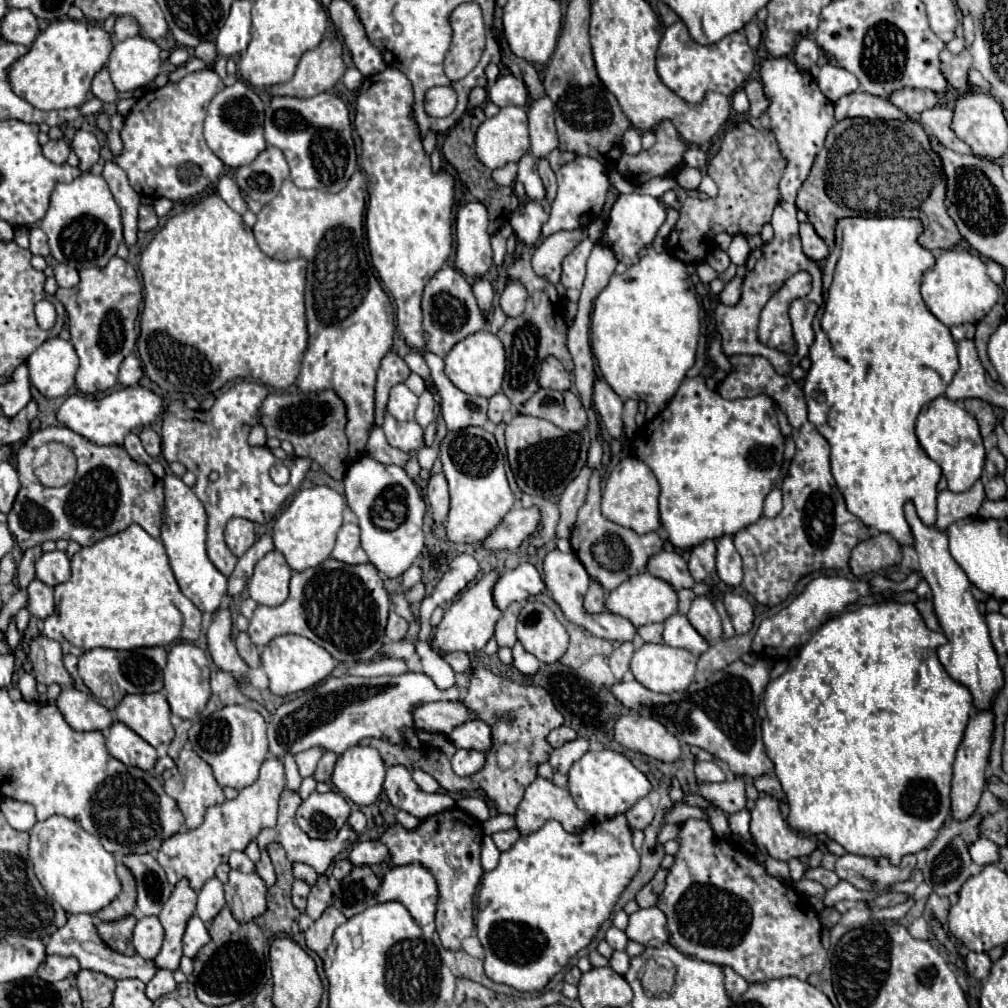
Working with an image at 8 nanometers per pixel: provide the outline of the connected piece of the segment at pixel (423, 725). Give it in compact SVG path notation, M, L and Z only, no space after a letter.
M436 701L424 703L414 711L414 727L428 733L448 735L458 725L478 719L474 711L470 711L462 701Z

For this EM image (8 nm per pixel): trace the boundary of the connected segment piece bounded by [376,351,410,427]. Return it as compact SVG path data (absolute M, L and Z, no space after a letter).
M390 351L378 369L378 381L376 381L376 425L382 427L386 417L386 401L392 385L402 383L410 375L408 365L402 357L398 357L394 351Z

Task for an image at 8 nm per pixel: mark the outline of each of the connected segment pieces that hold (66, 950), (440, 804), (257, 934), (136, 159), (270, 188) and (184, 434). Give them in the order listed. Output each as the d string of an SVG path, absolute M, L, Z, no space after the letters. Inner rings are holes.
M70 915L66 927L58 929L46 943L46 955L62 955L62 957L74 957L78 959L82 969L92 969L92 971L100 971L112 979L124 979L124 977L134 977L140 979L144 983L148 983L152 979L152 973L156 973L156 965L154 961L144 961L140 955L132 955L126 957L122 953L112 951L96 933L96 927L92 925L92 917L90 915Z
M392 765L386 769L384 791L390 803L410 815L424 819L432 813L442 813L454 807L454 799L448 793L424 793L412 781L410 771L404 765Z
M270 843L266 847L272 865L276 869L276 883L268 889L268 909L264 915L252 919L250 923L240 925L234 917L224 917L224 909L214 917L214 923L210 925L210 943L206 943L198 955L194 957L194 987L196 987L196 997L206 1003L206 1005L228 1005L234 1003L240 997L250 995L254 989L262 985L264 977L264 967L266 961L262 957L264 953L264 943L280 933L286 935L296 935L300 933L298 929L298 919L300 911L292 905L290 899L290 889L294 883L294 873L292 873L292 863L286 857L286 851L278 843Z
M202 69L186 75L178 83L166 83L162 89L152 89L138 99L138 103L124 119L124 127L120 131L124 147L120 155L114 157L114 163L126 171L128 181L136 193L146 197L168 197L172 201L180 201L204 191L204 187L218 181L218 177L224 173L224 163L208 149L202 135L202 125L212 97L222 87L222 79L212 69Z
M266 147L252 163L236 169L236 185L248 209L260 213L260 209L278 195L288 173L288 163L276 147Z
M240 381L222 393L210 411L190 411L182 403L172 403L164 411L162 427L162 455L166 461L180 461L188 471L196 475L194 495L202 501L208 515L208 539L206 549L214 567L222 575L230 575L236 567L236 557L224 543L224 527L232 517L244 517L248 521L270 521L282 507L282 503L296 493L312 461L306 457L294 457L290 461L278 461L266 447L250 447L246 443L250 427L256 423L260 401L268 395L268 389L254 381ZM276 463L284 463L290 469L288 485L276 485L268 469ZM218 471L218 481L210 483L208 475Z

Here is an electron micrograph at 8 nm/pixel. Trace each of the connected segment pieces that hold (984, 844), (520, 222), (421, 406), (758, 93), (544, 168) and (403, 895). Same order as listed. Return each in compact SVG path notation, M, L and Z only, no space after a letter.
M978 837L978 839L970 845L970 855L972 855L972 861L978 863L978 865L998 863L998 845L992 843L990 839Z
M530 201L522 207L522 211L512 213L510 225L514 227L514 233L518 239L522 239L528 245L534 245L540 239L540 229L548 221L548 211L542 203Z
M424 391L420 395L420 403L418 403L418 409L416 409L416 421L422 427L426 427L432 419L434 419L434 399L432 399L430 391Z
M750 79L746 85L744 85L744 91L750 99L750 111L748 111L748 117L760 117L762 113L768 111L770 107L770 97L764 93L762 85L756 81L756 79Z
M536 159L536 165L538 165L538 173L540 173L542 181L544 181L544 187L546 187L548 195L554 197L556 195L556 175L554 175L548 159Z
M414 863L390 867L376 891L376 901L402 903L420 927L434 921L436 897L436 879L432 877L432 873L428 873L428 869Z

